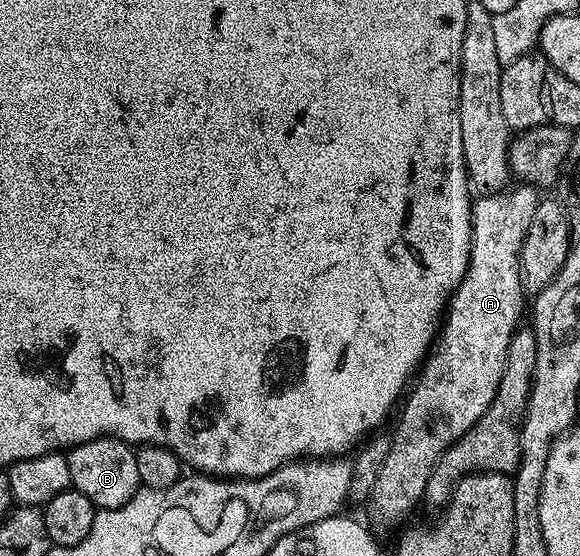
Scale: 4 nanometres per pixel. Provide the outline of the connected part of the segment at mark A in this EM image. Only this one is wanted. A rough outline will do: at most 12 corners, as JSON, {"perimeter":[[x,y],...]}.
{"perimeter":[[539,193],[471,205],[454,288],[367,506],[400,526],[488,411]]}

